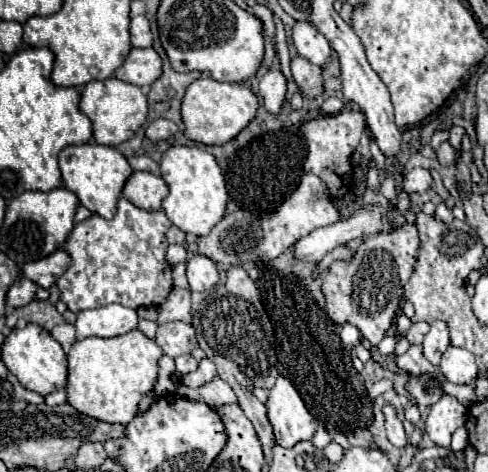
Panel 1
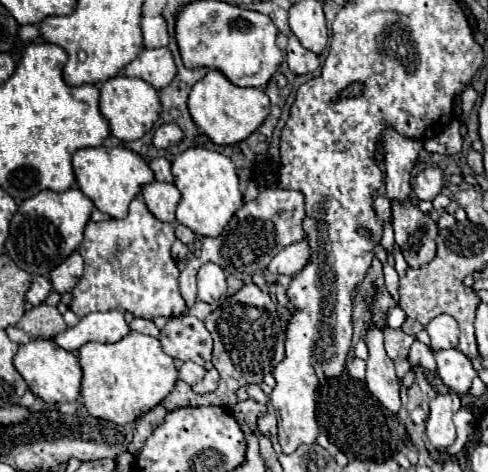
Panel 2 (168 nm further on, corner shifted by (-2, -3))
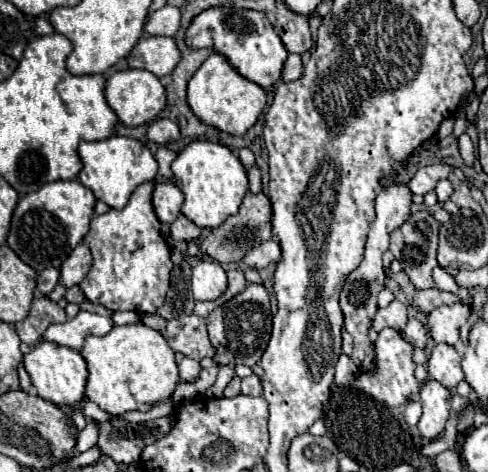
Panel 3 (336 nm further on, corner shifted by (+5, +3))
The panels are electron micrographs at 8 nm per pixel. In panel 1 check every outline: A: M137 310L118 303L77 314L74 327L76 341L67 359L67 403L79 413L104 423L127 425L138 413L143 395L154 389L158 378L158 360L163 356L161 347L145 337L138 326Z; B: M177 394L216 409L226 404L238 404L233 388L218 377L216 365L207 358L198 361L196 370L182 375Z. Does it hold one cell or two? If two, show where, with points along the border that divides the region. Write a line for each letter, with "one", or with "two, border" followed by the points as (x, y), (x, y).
A: two, border (135, 328), (116, 336), (87, 336), (76, 340)
B: two, border (217, 376), (195, 387), (181, 384)

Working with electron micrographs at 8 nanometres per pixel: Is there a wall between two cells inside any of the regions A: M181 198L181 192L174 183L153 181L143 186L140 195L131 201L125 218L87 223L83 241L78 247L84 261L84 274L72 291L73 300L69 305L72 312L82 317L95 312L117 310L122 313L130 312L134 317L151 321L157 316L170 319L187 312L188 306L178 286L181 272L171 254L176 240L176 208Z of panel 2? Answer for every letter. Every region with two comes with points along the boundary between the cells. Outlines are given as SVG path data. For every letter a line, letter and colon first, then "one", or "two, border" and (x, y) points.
A: two, border (140, 194), (146, 207), (155, 216), (162, 221), (174, 225)

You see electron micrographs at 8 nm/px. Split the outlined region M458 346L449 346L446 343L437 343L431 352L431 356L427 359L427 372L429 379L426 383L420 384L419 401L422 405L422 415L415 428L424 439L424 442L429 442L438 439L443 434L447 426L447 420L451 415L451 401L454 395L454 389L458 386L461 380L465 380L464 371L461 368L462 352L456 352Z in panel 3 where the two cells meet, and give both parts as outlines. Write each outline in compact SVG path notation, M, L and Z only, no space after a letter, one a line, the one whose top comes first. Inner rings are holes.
M437 343L427 359L429 379L440 382L442 386L454 391L461 380L465 380L461 368L462 352L456 352L458 346L449 346L446 343Z
M427 379L426 383L420 384L419 394L423 412L415 430L424 442L436 440L443 434L452 413L454 392L436 380Z

